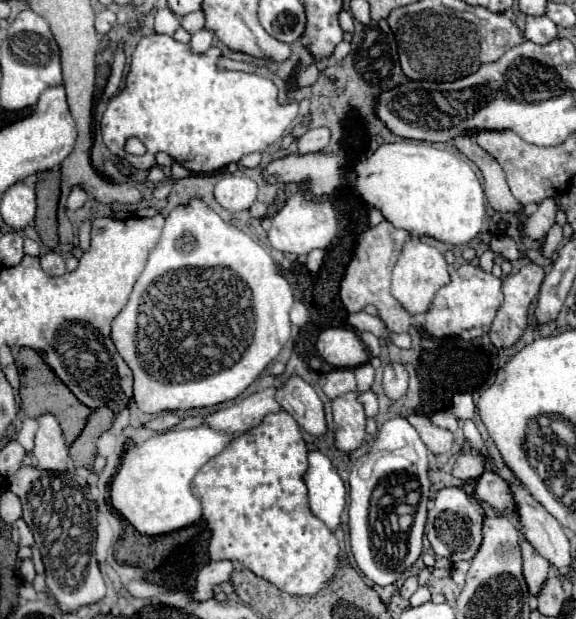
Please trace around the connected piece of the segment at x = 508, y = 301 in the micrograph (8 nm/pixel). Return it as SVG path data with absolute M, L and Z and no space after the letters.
M534 262L502 280L504 304L490 328L490 340L496 348L508 348L522 336L528 324L528 306L538 296L542 280L544 270Z

